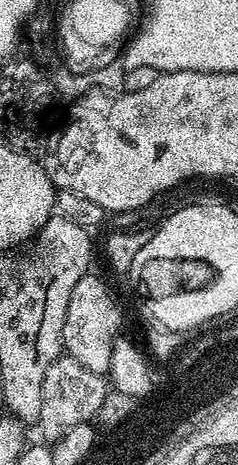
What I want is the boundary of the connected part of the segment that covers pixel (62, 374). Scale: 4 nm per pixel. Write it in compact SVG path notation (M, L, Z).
M67 355L55 359L42 381L42 406L37 419L37 428L45 442L53 443L65 435L74 425L89 423L101 412L105 397L109 393L107 380Z

